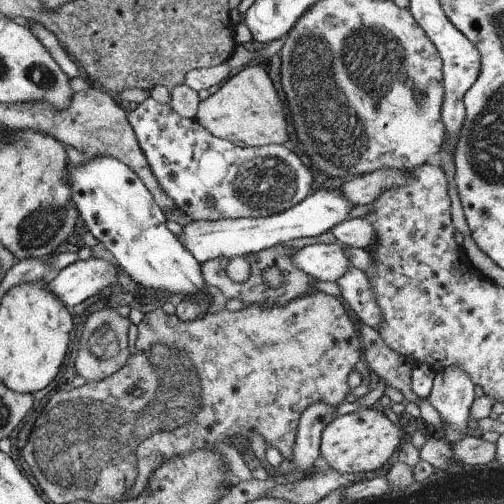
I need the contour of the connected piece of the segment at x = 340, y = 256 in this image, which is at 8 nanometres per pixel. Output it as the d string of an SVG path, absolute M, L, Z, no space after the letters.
M339 243L314 244L292 250L291 264L312 279L335 282L351 266L342 247L348 246Z

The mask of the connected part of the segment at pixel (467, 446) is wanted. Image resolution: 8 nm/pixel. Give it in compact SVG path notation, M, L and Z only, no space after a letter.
M468 435L460 443L451 445L454 459L469 466L481 466L496 461L497 444L486 442L481 437Z

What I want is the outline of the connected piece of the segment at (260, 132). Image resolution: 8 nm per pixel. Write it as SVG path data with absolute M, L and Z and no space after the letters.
M257 63L245 66L232 73L220 85L215 94L200 101L195 115L195 122L202 126L212 137L229 142L244 142L246 147L282 145L288 141L286 114L272 79L264 67Z

